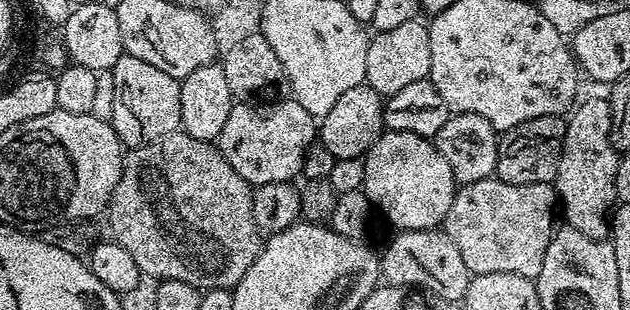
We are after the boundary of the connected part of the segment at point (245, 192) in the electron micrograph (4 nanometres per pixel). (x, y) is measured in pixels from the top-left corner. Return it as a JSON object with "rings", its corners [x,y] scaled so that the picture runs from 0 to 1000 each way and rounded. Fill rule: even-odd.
{"rings":[[[279,423],[249,448],[243,461],[225,468],[222,481],[206,484],[197,503],[192,577],[186,577],[186,603],[179,616],[176,652],[167,677],[167,703],[170,700],[170,726],[176,735],[175,761],[187,790],[198,797],[198,810],[205,810],[205,823],[211,823],[222,884],[229,897],[246,894],[248,910],[287,900],[287,913],[306,913],[306,926],[313,926],[319,939],[332,932],[371,935],[373,919],[383,913],[389,874],[395,874],[395,861],[402,861],[402,835],[408,835],[414,800],[414,755],[402,713],[400,619],[402,600],[389,577],[383,577],[383,565],[376,565],[376,552],[370,552],[370,539],[363,539],[363,526],[354,490],[349,487],[346,465],[306,448],[297,429]]]}

